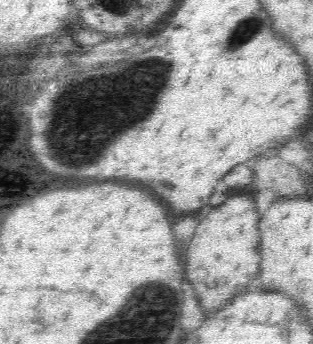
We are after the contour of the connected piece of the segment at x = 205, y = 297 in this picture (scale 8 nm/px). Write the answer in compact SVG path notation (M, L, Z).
M237 191L221 206L209 206L205 214L207 216L201 216L199 226L195 228L193 240L188 241L187 256L183 254L183 259L187 258L187 280L195 286L205 312L211 314L227 304L229 298L237 296L257 276L261 262L261 229L255 199L245 191Z

